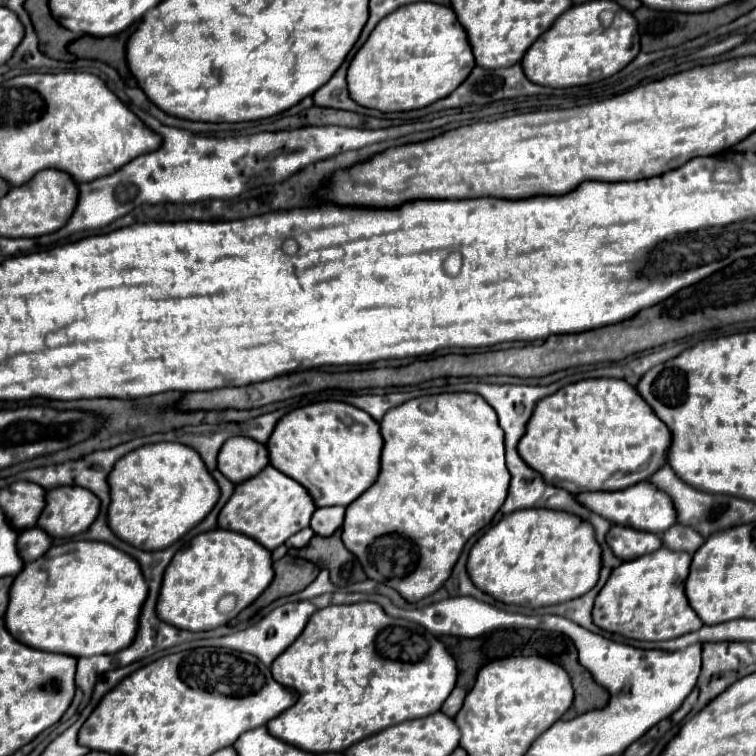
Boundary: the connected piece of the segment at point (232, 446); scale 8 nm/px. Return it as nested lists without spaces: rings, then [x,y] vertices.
[[[230,437],[218,453],[218,469],[234,485],[254,477],[268,465],[266,445],[250,437]]]

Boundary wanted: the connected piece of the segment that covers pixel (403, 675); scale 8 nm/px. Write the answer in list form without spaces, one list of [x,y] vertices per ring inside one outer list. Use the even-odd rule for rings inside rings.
[[[378,603],[328,605],[318,609],[310,617],[300,637],[270,665],[270,671],[280,685],[298,691],[298,701],[280,717],[268,721],[266,727],[272,737],[288,745],[296,745],[308,753],[344,751],[356,741],[362,741],[364,737],[374,735],[390,725],[440,711],[458,677],[456,661],[432,633],[404,619],[390,619],[390,615],[386,615]],[[386,635],[402,635],[402,643],[392,647],[386,643],[390,641]]]

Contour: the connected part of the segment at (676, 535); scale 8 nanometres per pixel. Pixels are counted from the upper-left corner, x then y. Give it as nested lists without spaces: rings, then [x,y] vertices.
[[[672,525],[668,531],[662,533],[662,543],[670,551],[694,553],[704,543],[704,539],[700,537],[700,533],[696,533],[694,529],[688,529],[686,525]]]

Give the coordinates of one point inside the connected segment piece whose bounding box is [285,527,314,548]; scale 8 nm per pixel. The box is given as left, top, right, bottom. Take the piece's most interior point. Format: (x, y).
(300, 539)

